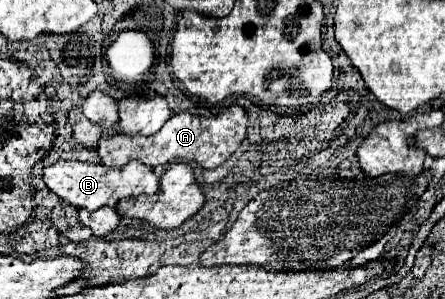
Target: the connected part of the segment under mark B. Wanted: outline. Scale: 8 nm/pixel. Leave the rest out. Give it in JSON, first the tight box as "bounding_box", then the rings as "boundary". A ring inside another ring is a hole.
{"bounding_box":[43,161,159,211],"boundary":[[[57,161],[43,169],[43,181],[65,203],[77,209],[85,207],[89,211],[97,211],[99,207],[105,207],[105,205],[117,207],[121,199],[139,199],[141,195],[155,201],[159,191],[159,179],[155,177],[153,169],[139,161],[131,161],[121,169],[109,169],[105,165],[91,165],[81,161]]]}

